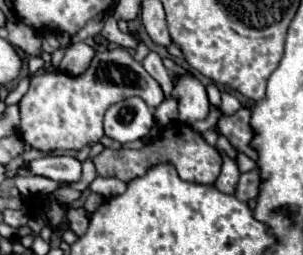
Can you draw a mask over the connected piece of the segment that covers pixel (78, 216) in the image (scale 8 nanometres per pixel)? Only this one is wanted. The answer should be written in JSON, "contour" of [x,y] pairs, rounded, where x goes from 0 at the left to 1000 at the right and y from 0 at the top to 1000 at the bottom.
{"contour":[[[228,812],[221,820],[221,898],[241,906],[254,929],[274,929],[294,890],[294,843],[281,812]]]}

